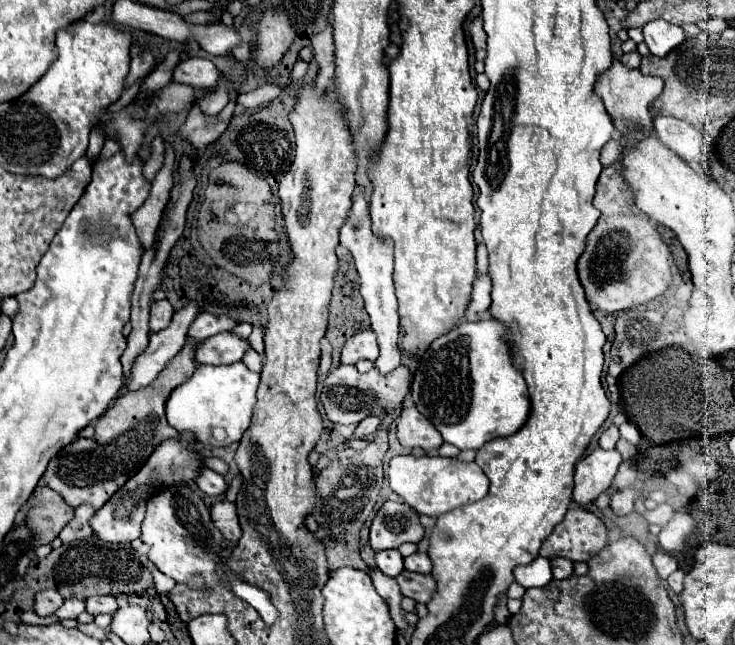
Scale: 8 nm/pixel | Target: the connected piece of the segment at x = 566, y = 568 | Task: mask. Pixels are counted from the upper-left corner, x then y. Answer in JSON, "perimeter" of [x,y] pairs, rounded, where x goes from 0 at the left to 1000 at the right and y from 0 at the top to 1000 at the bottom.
{"perimeter":[[[750,867],[750,882],[752,882],[752,898],[771,898],[780,891],[780,873],[774,867]]]}

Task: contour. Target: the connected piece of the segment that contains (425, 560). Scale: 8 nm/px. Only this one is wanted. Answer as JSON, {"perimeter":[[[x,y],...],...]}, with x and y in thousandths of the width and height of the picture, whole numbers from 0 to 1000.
{"perimeter":[[[565,857],[565,860],[551,864],[551,882],[565,885],[565,888],[586,888],[589,873],[586,873],[586,864],[581,857]]]}

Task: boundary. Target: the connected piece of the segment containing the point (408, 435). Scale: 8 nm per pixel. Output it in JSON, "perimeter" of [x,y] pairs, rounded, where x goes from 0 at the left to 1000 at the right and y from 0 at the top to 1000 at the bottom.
{"perimeter":[[[551,628],[546,643],[540,647],[540,681],[548,693],[573,693],[586,702],[603,690],[603,678],[592,665],[592,659],[567,637],[565,628]]]}

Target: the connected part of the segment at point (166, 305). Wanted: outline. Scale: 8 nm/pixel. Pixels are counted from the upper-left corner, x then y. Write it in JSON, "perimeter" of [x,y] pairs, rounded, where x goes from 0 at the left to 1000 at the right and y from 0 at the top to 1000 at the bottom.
{"perimeter":[[[227,464],[222,467],[208,467],[205,470],[205,513],[219,513],[227,510],[235,495],[235,476]]]}

